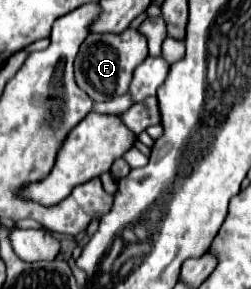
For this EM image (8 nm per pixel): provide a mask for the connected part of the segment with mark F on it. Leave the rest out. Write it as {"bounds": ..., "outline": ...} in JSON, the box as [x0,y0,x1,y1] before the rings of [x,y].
{"bounds":[75,29,147,101],"outline":[[[125,29],[123,33],[91,33],[75,59],[75,79],[93,101],[109,101],[127,93],[131,75],[145,57],[147,39],[137,29]]]}

